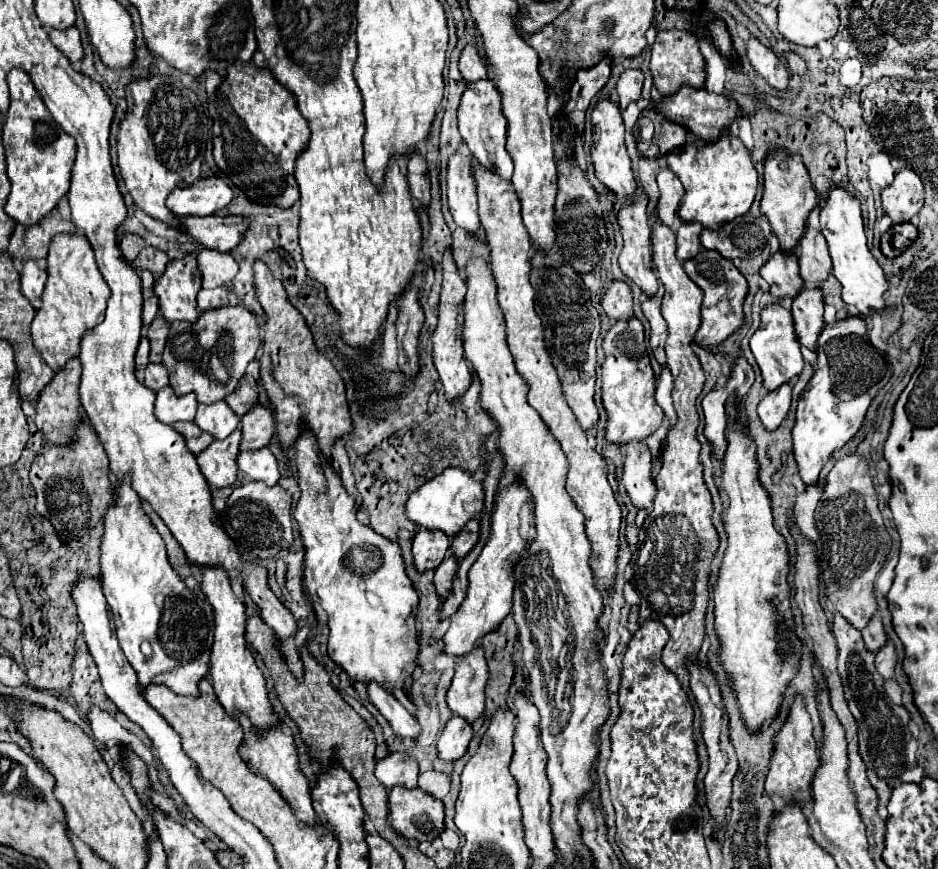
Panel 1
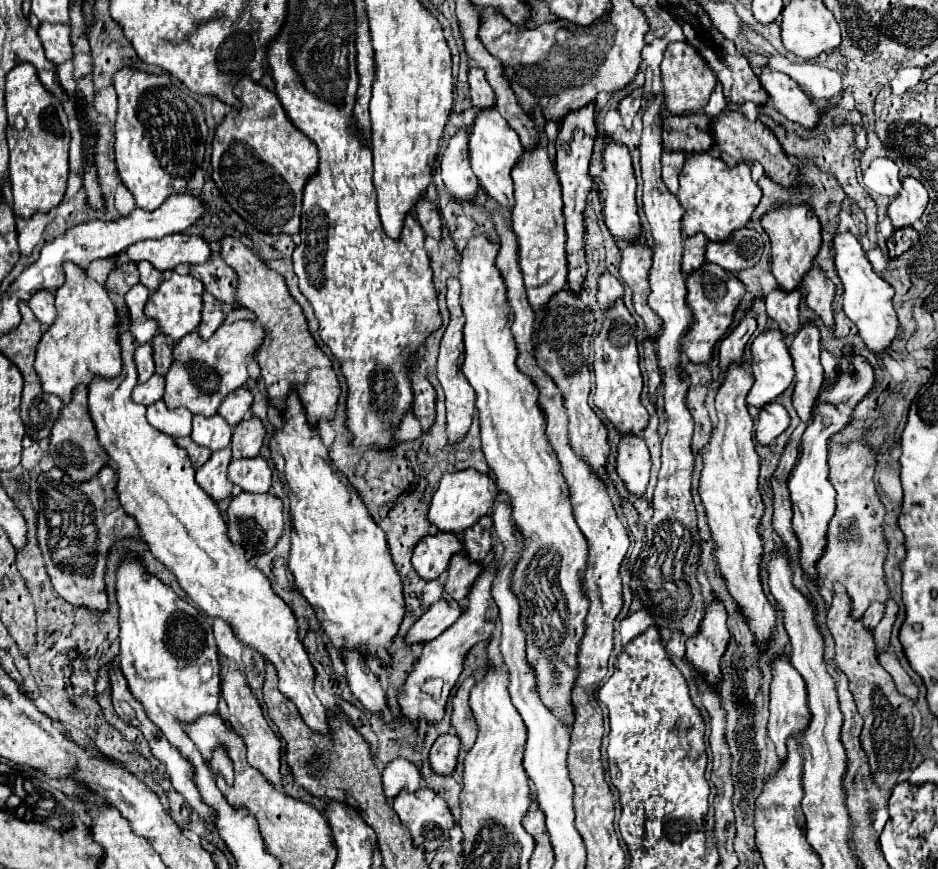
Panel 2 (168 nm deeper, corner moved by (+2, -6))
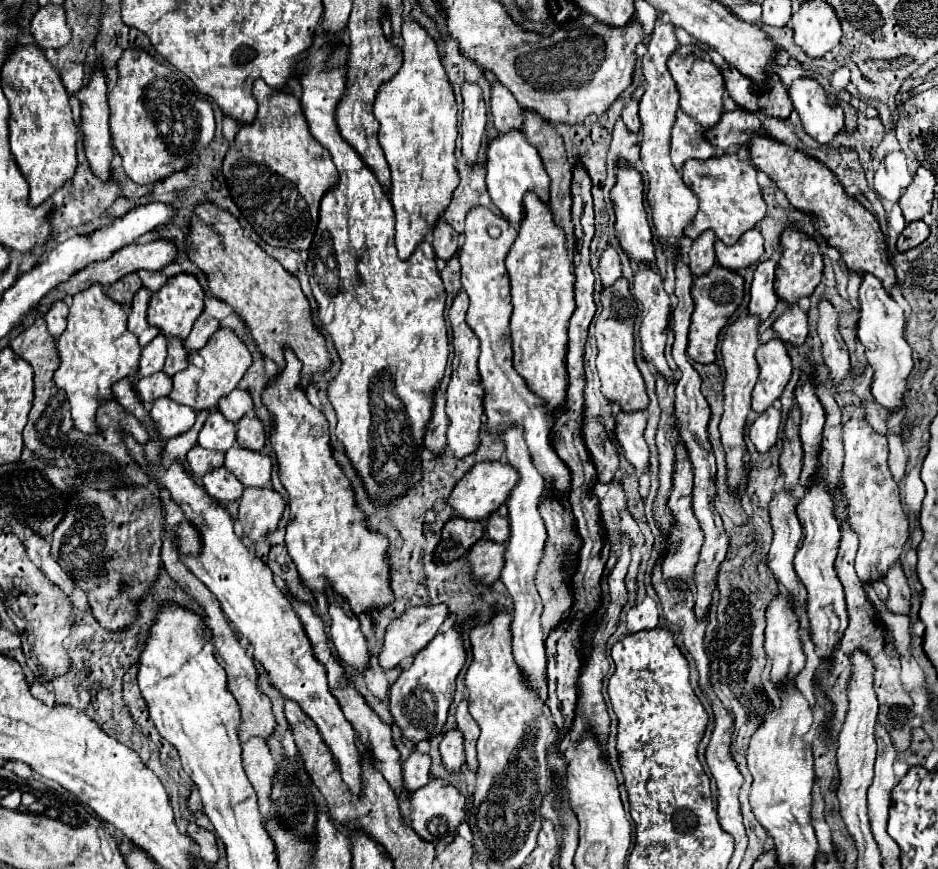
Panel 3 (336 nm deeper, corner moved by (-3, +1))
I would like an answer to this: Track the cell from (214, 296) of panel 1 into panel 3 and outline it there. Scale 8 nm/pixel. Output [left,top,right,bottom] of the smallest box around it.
[183,312,219,352]

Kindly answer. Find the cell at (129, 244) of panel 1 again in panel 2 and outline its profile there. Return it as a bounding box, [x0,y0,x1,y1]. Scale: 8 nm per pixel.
[106,263,140,295]

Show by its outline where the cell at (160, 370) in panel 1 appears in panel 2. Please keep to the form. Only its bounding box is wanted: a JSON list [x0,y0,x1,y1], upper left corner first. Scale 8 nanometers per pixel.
[132,375,164,407]

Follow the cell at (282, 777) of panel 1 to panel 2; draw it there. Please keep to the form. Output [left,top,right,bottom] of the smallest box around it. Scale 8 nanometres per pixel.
[220,659,280,785]

